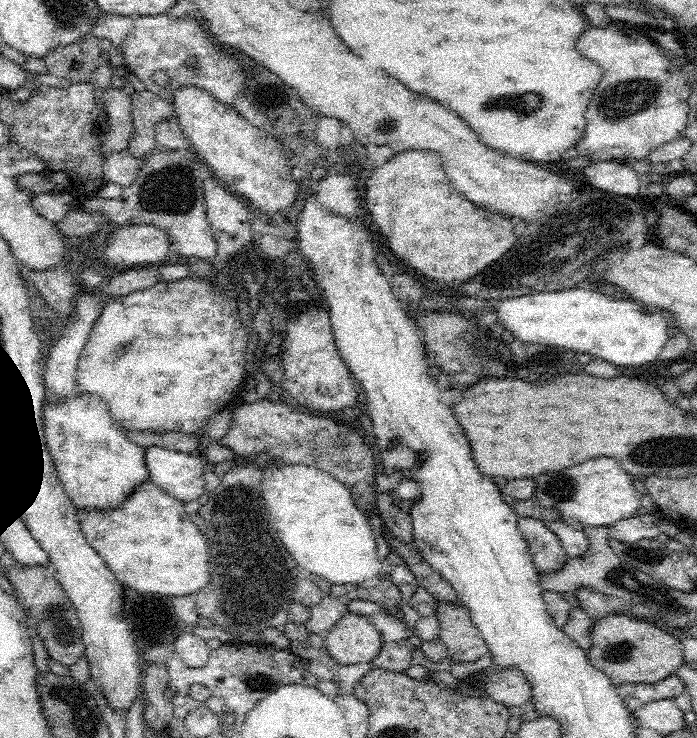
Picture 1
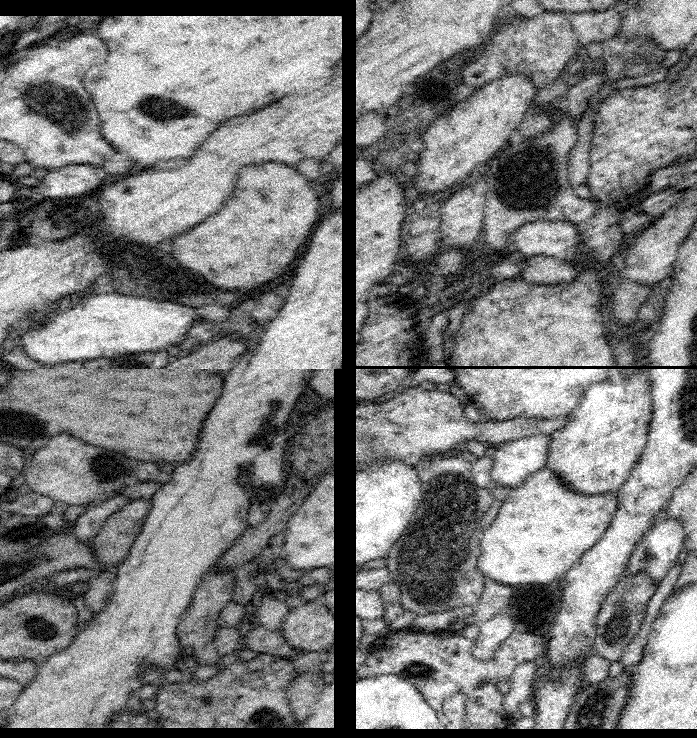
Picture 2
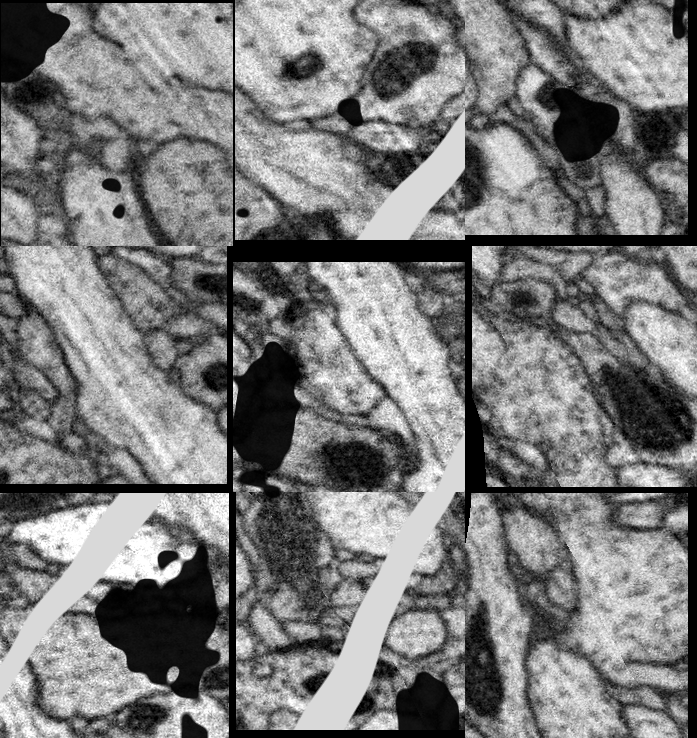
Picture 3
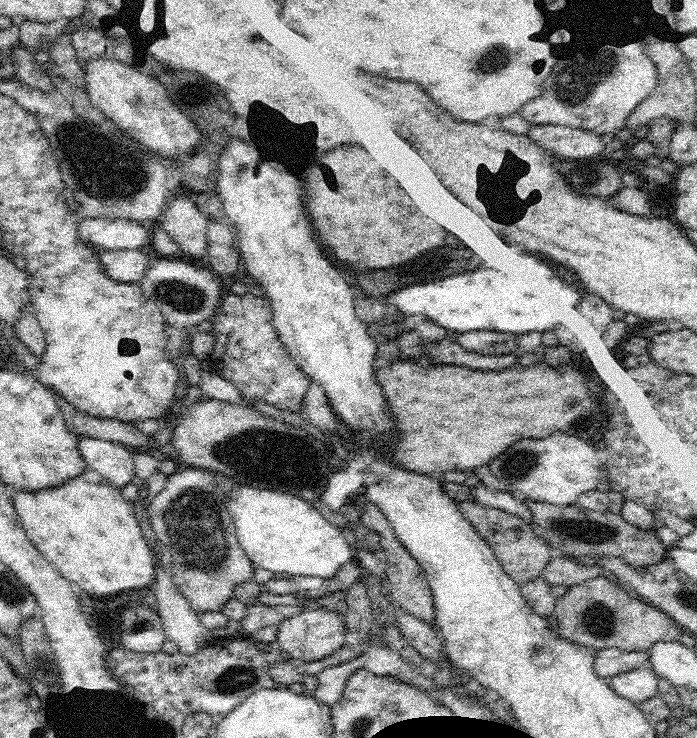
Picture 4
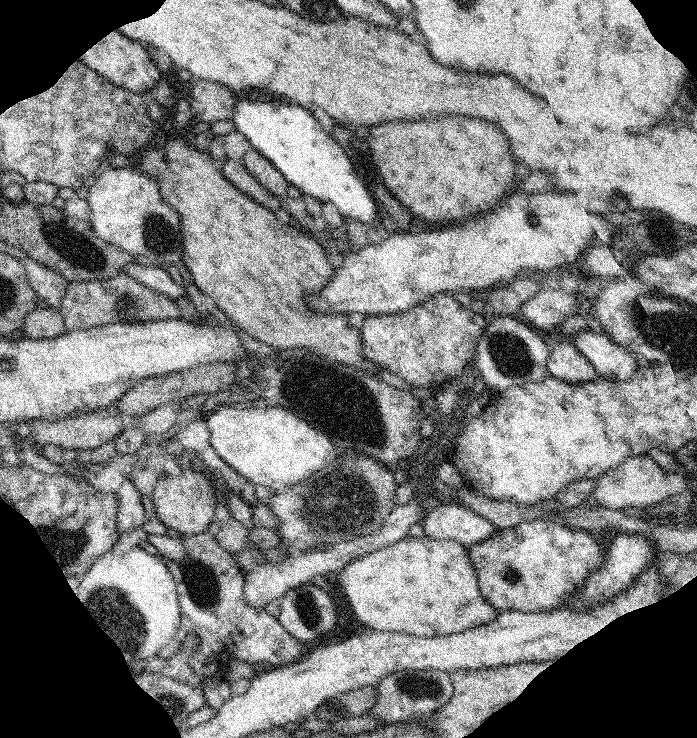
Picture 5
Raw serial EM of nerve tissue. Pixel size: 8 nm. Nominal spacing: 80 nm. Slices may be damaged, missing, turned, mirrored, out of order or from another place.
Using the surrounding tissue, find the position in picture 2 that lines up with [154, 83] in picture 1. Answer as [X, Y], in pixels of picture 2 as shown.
[545, 82]

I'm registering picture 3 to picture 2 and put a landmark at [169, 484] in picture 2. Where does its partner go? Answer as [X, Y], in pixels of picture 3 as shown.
[79, 737]

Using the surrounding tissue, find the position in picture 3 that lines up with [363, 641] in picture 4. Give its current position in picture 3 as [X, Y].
[462, 639]

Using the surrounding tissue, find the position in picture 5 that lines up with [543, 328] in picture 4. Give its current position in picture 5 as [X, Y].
[236, 126]

